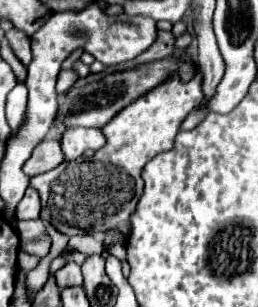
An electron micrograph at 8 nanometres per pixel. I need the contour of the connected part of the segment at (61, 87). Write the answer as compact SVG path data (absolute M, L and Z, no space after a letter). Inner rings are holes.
M70 68L70 70L62 70L60 74L58 74L58 82L56 82L56 92L58 94L64 94L68 88L72 88L74 84L76 84L76 80L78 80L78 74Z

